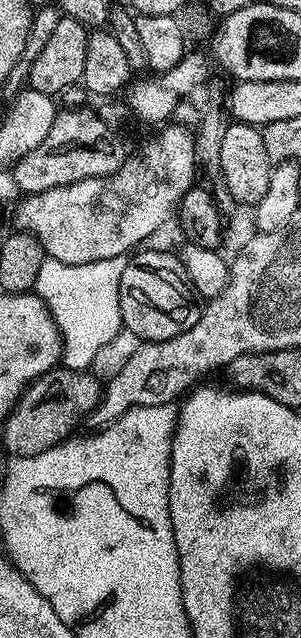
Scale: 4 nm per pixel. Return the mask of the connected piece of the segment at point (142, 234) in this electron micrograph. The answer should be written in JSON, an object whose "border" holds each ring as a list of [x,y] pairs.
{"border":[[[166,125],[161,128],[162,131],[159,135],[154,135],[142,148],[139,149],[135,155],[130,155],[119,162],[116,170],[111,175],[105,175],[104,177],[92,177],[91,179],[81,179],[75,183],[69,185],[60,185],[59,187],[53,187],[47,191],[36,191],[25,196],[26,199],[18,207],[18,223],[19,228],[25,229],[34,235],[38,239],[40,245],[43,247],[45,254],[51,259],[56,261],[64,261],[64,265],[88,265],[92,261],[104,261],[105,259],[111,259],[112,257],[123,257],[127,253],[133,252],[139,245],[145,241],[149,235],[154,235],[166,222],[175,218],[178,210],[178,203],[184,197],[184,193],[188,193],[190,188],[195,186],[196,179],[194,179],[194,165],[196,167],[196,156],[194,154],[194,140],[195,136],[190,135],[182,127],[170,127]]]}

